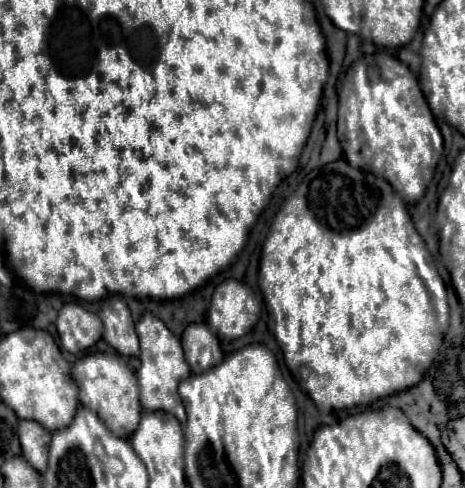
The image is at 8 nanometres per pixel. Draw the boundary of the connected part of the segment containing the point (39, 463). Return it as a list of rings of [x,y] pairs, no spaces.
[[[21,420],[19,422],[19,440],[23,458],[37,470],[47,470],[47,452],[51,442],[51,432],[47,432],[41,424],[35,424],[35,420]]]

